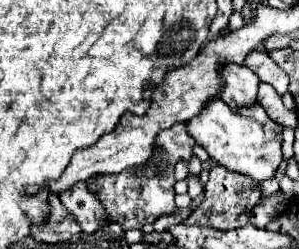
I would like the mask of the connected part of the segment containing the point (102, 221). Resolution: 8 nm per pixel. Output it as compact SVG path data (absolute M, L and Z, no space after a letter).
M81 181L73 189L59 195L61 203L77 217L77 223L85 233L93 233L107 225L105 211L99 199L87 189L87 183Z

